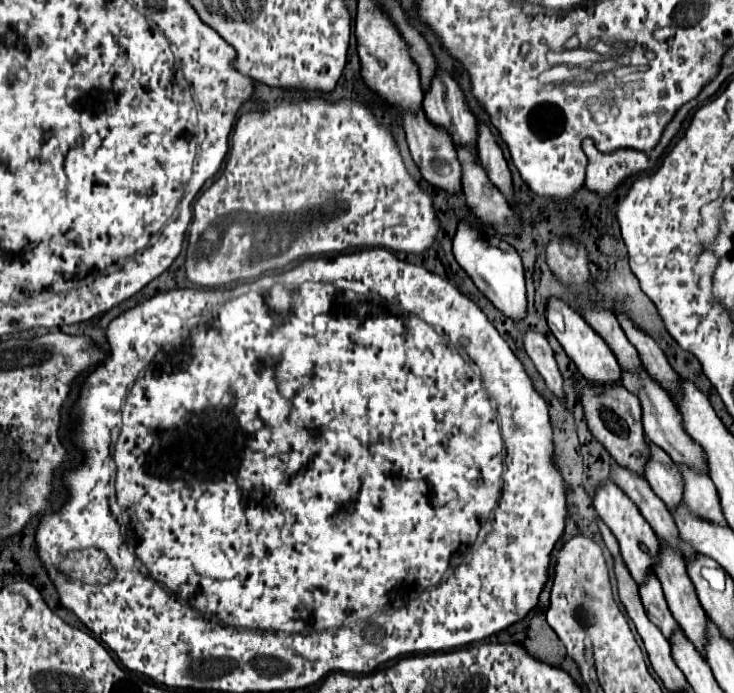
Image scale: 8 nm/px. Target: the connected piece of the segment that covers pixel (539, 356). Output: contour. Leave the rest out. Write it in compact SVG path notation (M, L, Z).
M527 329L523 331L523 347L527 351L527 355L531 357L535 369L541 373L541 377L545 379L547 387L563 399L563 379L561 379L561 373L557 369L557 363L555 363L555 357L553 357L553 349L549 347L547 339L533 331L533 329Z

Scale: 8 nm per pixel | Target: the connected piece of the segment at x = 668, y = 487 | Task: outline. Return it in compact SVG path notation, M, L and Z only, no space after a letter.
M649 441L647 445L651 453L649 453L649 461L645 463L645 479L649 481L655 495L661 497L665 505L671 509L683 497L681 473L661 447L657 447L653 441Z

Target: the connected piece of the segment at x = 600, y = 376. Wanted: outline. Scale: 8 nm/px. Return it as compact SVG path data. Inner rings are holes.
M549 297L547 299L547 323L551 333L557 337L557 341L563 345L565 353L575 361L579 373L589 379L589 381L597 381L597 383L617 383L621 379L621 367L615 359L615 355L611 353L609 345L599 337L599 333L595 333L595 329L591 329L591 325L587 325L587 321L561 297Z

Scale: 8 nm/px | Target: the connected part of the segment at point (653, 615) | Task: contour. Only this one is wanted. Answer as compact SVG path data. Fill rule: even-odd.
M647 573L645 581L639 585L641 601L645 605L647 617L663 631L663 635L669 639L671 633L677 629L677 621L673 619L667 601L663 597L663 589L659 585L659 579L653 573Z

